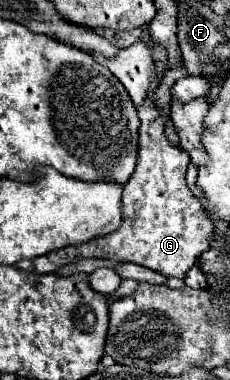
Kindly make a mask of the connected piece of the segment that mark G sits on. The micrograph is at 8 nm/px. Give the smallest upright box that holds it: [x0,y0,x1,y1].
[17,86,213,284]

